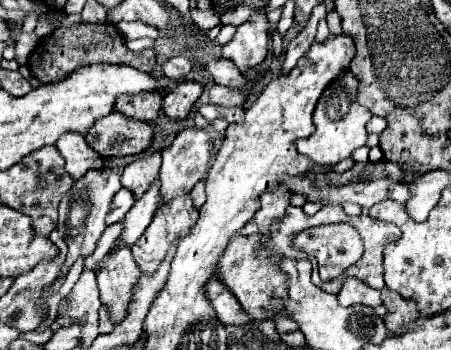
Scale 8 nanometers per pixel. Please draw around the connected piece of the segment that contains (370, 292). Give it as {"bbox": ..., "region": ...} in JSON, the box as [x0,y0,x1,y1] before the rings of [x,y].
{"bbox":[338,277,380,307],"region":[[[346,277],[340,293],[338,293],[340,305],[368,305],[368,307],[378,307],[380,305],[380,291],[368,287],[366,283]]]}

